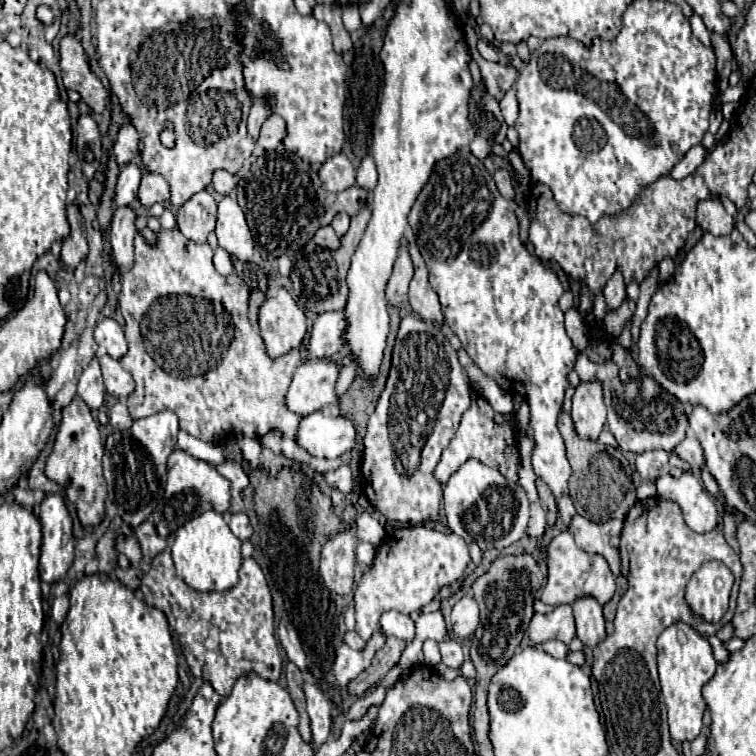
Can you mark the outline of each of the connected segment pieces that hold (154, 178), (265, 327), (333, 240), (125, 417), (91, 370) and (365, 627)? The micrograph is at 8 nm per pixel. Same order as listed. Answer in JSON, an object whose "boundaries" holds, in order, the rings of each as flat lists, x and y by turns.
{"boundaries":[[[145,172,141,176,141,186,139,186,139,202,145,208,151,208,155,202,165,204,169,200,169,186,167,180,161,174]],[[279,288,277,296,267,298,259,308,259,328,261,338,265,344,265,352,271,358,277,358,281,354,287,354,291,348,299,348,307,336,307,318,299,306,295,306,295,300,289,296,285,288]],[[323,226,319,228,315,234,313,234,313,242,321,248,327,248,327,250,335,250,339,248,339,236,335,234,335,230,331,230,331,226]],[[123,402,113,404,113,408,109,410,109,422,111,422,111,426,115,430,127,430,127,428,131,428,133,420,131,420,131,416,127,412,127,406]],[[93,358,93,362,83,370,81,378,79,378,79,386,77,386,77,394,83,398,83,402,97,410,103,406,103,398,105,398,105,386,103,386,103,378,101,378,101,368,97,358]],[[409,526,395,532,395,540,385,540,371,568,363,574,355,590,355,632,367,640,373,632,381,630,379,614,383,610,397,610,411,614,429,604,435,594,463,576,465,566,471,562,469,548,457,534,437,532,427,526]]]}

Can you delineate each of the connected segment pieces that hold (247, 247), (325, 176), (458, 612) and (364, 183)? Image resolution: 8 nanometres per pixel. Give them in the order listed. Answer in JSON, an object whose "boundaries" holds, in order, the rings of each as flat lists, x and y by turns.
{"boundaries":[[[223,196,219,202,215,234,219,238,219,246,225,248,231,256,239,258,241,262,251,262,253,236,243,210,231,196]],[[335,154,327,158,319,166,317,174,319,174,321,186,329,192,341,192,355,184,355,170,345,154]],[[463,596,451,610,453,632,459,638,469,638,479,626,479,606,473,596]],[[363,158,359,170,357,170,357,184,365,190,373,190,377,182,377,170,375,170,375,162,373,158]]]}

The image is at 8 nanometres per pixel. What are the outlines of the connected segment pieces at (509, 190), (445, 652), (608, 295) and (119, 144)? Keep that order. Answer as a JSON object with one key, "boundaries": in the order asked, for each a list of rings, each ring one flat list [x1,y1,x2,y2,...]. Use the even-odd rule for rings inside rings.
{"boundaries":[[[505,168,495,170,493,180,495,180,495,184,497,184,497,188,499,188,501,196,503,196,503,198,507,198,507,200,513,200,515,192,513,192,513,186,511,186,511,174,509,174,509,170,505,170]],[[447,638,439,642,439,652,441,652,441,662,447,664,449,668,459,668,463,664,463,652,461,652,459,642]],[[621,268,615,270,615,274,605,284,603,292,605,292,605,300,607,300,607,308,609,310,621,306,621,302,627,298,627,294,625,294,625,280,623,280,623,274,621,274]],[[127,124,117,132,117,138,115,138,111,152,113,152,119,166,137,160,137,156,139,156,139,134,137,134,133,124]]]}

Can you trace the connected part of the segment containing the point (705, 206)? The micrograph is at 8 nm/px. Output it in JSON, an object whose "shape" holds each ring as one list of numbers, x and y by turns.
{"shape":[[699,200,697,224,711,234,729,234,735,226,735,220,725,212,725,208,717,200]]}

